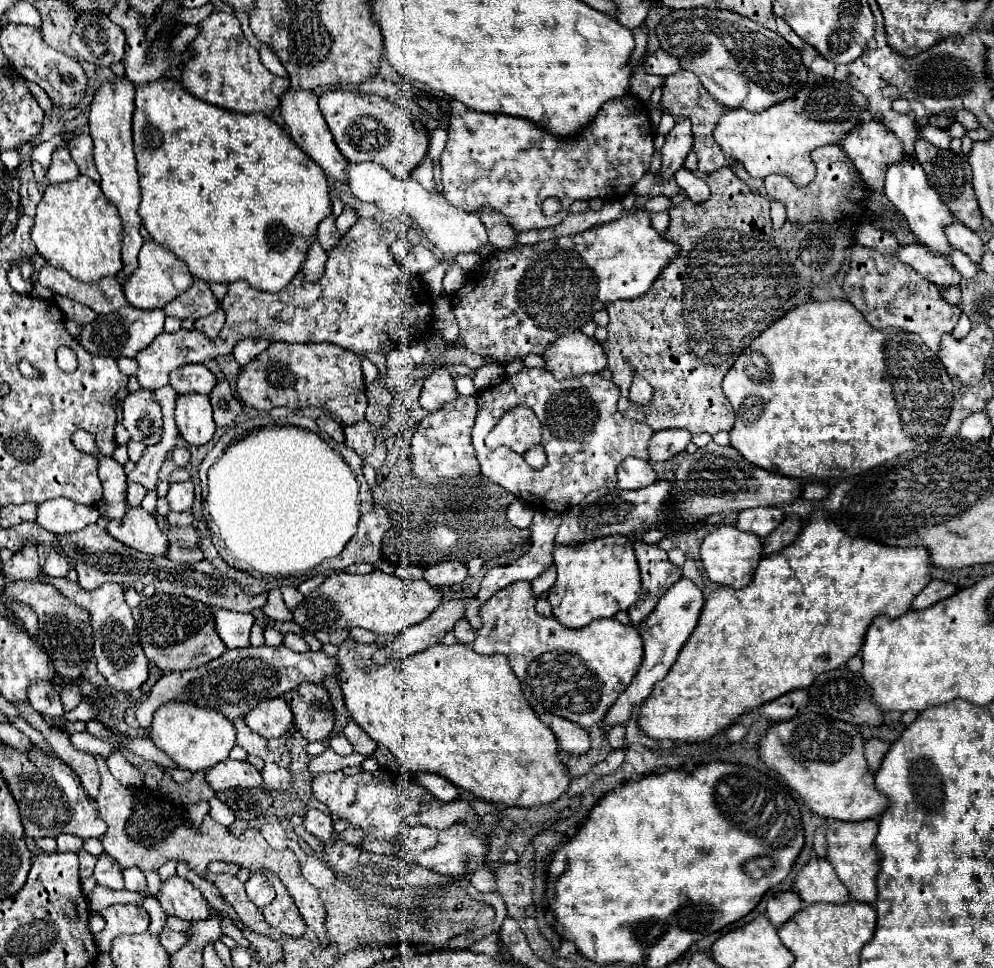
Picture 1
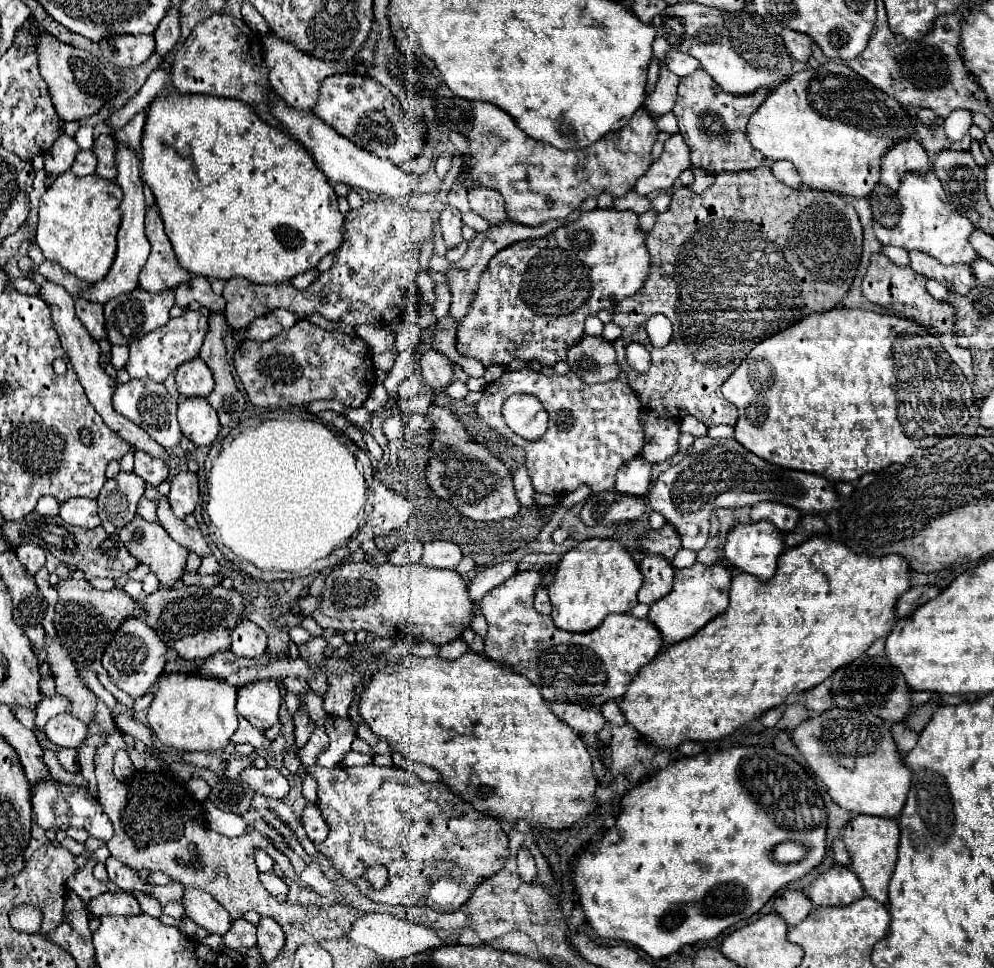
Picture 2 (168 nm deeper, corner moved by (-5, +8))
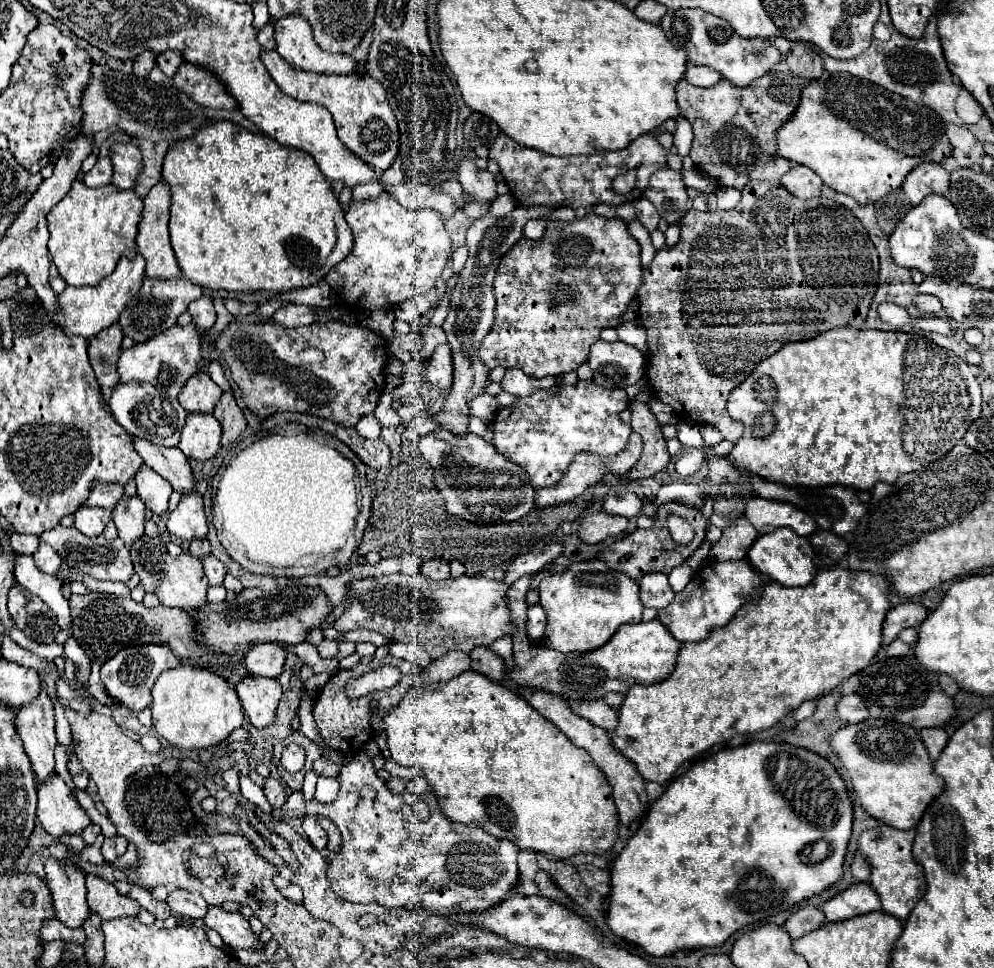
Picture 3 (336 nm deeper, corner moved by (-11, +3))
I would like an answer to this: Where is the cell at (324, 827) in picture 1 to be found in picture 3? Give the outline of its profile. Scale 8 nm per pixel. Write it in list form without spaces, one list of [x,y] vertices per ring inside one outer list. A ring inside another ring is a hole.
[[[305,816],[305,820],[303,820],[303,830],[305,830],[309,842],[311,842],[317,850],[323,850],[323,848],[327,846],[327,834],[325,834],[325,830],[317,824],[315,816]]]

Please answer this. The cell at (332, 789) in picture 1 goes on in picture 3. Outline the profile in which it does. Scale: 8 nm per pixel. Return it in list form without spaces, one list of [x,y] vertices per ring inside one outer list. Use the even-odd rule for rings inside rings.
[[[365,754],[355,756],[349,764],[341,768],[341,792],[331,804],[321,804],[317,798],[305,800],[301,790],[295,790],[285,802],[285,812],[289,816],[307,816],[307,814],[323,814],[329,820],[335,822],[335,826],[341,832],[341,848],[339,852],[331,852],[327,856],[327,880],[331,882],[331,888],[351,902],[377,902],[381,906],[393,906],[393,908],[423,908],[437,916],[455,916],[461,912],[483,912],[491,908],[493,904],[501,902],[503,896],[517,884],[517,850],[519,846],[515,842],[495,838],[489,832],[483,832],[479,826],[467,826],[453,820],[447,820],[443,812],[439,812],[439,802],[435,800],[435,794],[429,792],[423,796],[423,800],[429,806],[429,820],[417,820],[415,816],[411,820],[401,822],[395,826],[393,822],[387,822],[393,814],[393,808],[401,808],[401,804],[407,804],[401,796],[385,794],[385,780],[377,776],[371,760]]]

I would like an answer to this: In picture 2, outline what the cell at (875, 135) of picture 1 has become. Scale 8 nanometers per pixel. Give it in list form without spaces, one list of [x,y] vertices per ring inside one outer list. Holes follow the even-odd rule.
[[[915,139],[897,143],[897,147],[891,147],[887,151],[885,159],[881,161],[881,183],[897,191],[901,179],[911,171],[921,173],[921,175],[931,171],[929,155]]]

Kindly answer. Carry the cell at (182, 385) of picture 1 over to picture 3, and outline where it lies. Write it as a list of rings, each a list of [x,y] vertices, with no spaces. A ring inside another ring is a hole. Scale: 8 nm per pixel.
[[[197,372],[187,380],[179,394],[179,402],[187,412],[213,412],[221,398],[221,388],[211,380],[207,372]]]

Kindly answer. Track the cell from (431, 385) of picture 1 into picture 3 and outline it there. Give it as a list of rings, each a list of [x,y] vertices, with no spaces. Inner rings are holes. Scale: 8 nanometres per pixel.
[[[439,344],[427,364],[427,382],[435,388],[447,390],[453,380],[453,364],[451,364],[451,348],[449,344]]]

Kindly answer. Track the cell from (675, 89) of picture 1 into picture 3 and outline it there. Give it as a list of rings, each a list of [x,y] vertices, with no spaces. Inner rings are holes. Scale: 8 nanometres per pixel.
[[[769,72],[749,88],[737,88],[725,78],[711,88],[699,88],[681,80],[677,84],[677,104],[679,112],[693,126],[691,160],[695,166],[707,176],[713,176],[719,186],[733,186],[739,190],[749,178],[779,180],[791,170],[791,162],[779,156],[775,148],[775,130],[795,112],[799,92],[805,84],[803,78],[785,72]]]

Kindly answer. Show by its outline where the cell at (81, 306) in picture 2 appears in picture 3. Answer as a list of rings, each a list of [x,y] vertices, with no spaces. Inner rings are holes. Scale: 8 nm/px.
[[[117,322],[111,324],[111,328],[103,328],[103,332],[89,338],[89,362],[105,394],[111,394],[115,384],[119,384],[117,360],[121,354],[119,352],[121,340],[123,340],[123,332]]]

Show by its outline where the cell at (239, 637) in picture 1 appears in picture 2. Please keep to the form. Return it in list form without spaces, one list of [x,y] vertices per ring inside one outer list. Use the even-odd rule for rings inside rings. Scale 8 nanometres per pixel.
[[[243,619],[241,625],[237,625],[231,633],[233,645],[231,651],[237,657],[247,659],[259,659],[267,651],[267,635],[261,627],[257,627],[253,621]]]

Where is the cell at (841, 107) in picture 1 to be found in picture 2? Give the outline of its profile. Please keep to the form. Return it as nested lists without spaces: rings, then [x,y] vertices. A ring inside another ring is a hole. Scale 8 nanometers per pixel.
[[[829,61],[817,69],[795,73],[779,87],[775,87],[765,103],[755,111],[755,115],[751,115],[747,135],[751,145],[769,161],[793,161],[807,187],[837,191],[841,195],[861,199],[867,197],[879,183],[881,159],[889,151],[889,147],[913,137],[911,125],[915,125],[915,117],[911,117],[911,113],[903,105],[899,105],[897,99],[873,87],[867,79],[853,73],[847,65]]]

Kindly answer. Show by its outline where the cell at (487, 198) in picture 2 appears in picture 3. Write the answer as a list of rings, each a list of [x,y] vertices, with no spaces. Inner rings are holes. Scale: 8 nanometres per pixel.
[[[473,160],[461,162],[461,166],[457,168],[457,174],[459,174],[459,182],[461,182],[463,190],[465,190],[473,200],[493,202],[493,200],[497,198],[493,174],[487,172],[487,170],[477,168]]]

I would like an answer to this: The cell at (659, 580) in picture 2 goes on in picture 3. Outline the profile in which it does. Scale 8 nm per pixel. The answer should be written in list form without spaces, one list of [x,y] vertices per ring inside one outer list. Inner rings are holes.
[[[649,572],[647,576],[643,576],[639,580],[639,588],[641,588],[641,602],[647,608],[657,608],[657,610],[667,608],[667,604],[671,604],[675,596],[667,576],[661,572]]]

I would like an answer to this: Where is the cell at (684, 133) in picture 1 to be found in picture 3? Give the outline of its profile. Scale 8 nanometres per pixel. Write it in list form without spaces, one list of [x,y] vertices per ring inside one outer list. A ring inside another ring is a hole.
[[[663,168],[655,172],[649,180],[647,192],[643,194],[655,204],[655,208],[659,208],[657,212],[669,224],[679,224],[679,218],[683,216],[685,202],[687,202],[687,192],[685,192],[681,170]]]

